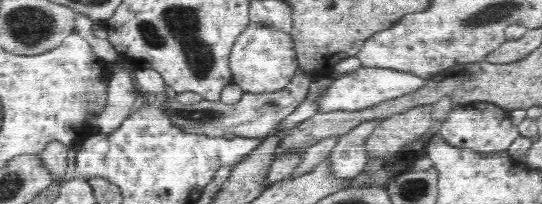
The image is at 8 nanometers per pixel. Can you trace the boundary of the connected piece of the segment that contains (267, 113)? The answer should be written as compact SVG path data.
M298 68L290 83L281 90L272 93L246 93L234 105L226 105L219 101L202 100L198 103L185 104L174 99L168 99L163 105L169 120L184 132L194 135L208 135L208 137L223 137L234 134L236 137L247 139L266 138L286 116L289 116L304 101L312 83L312 76L308 76L302 68Z

